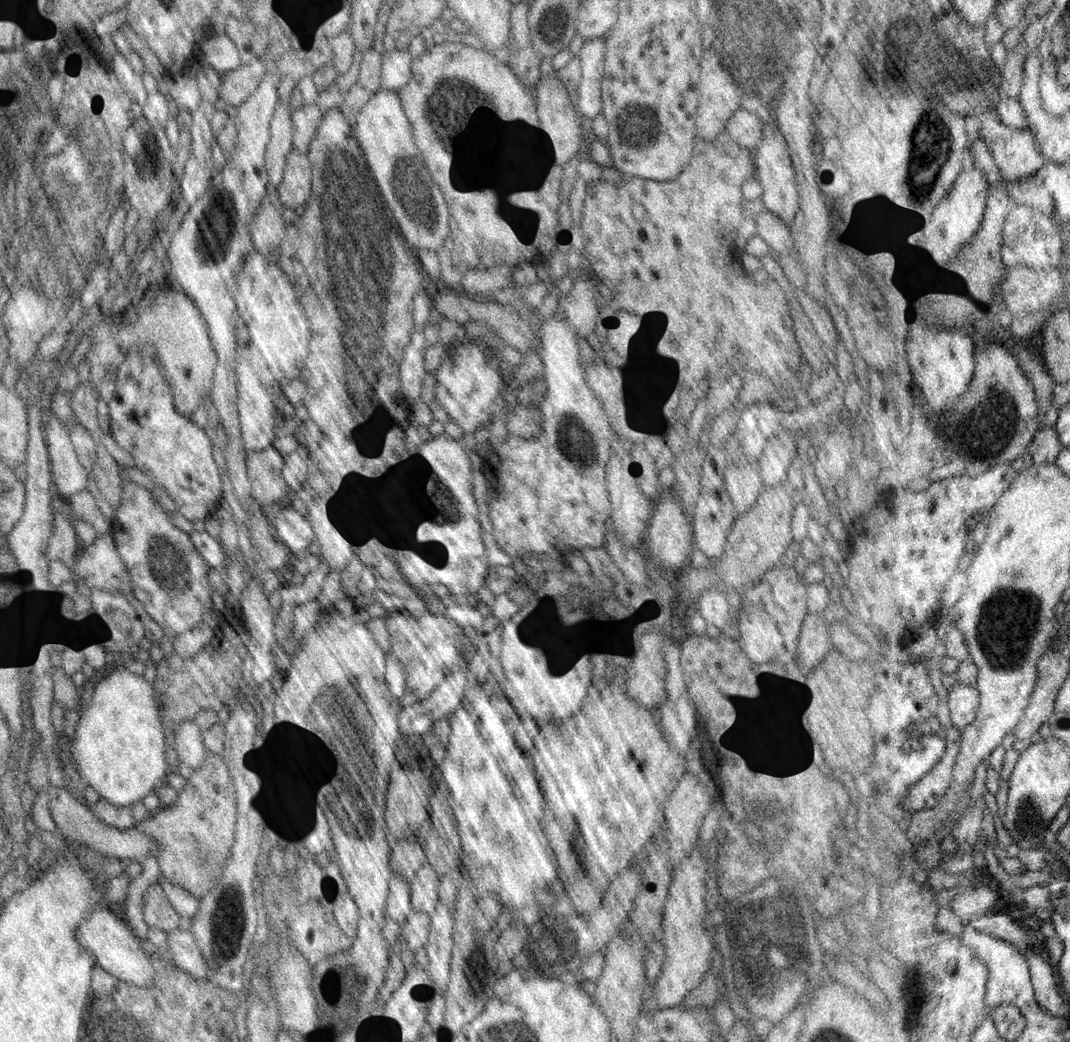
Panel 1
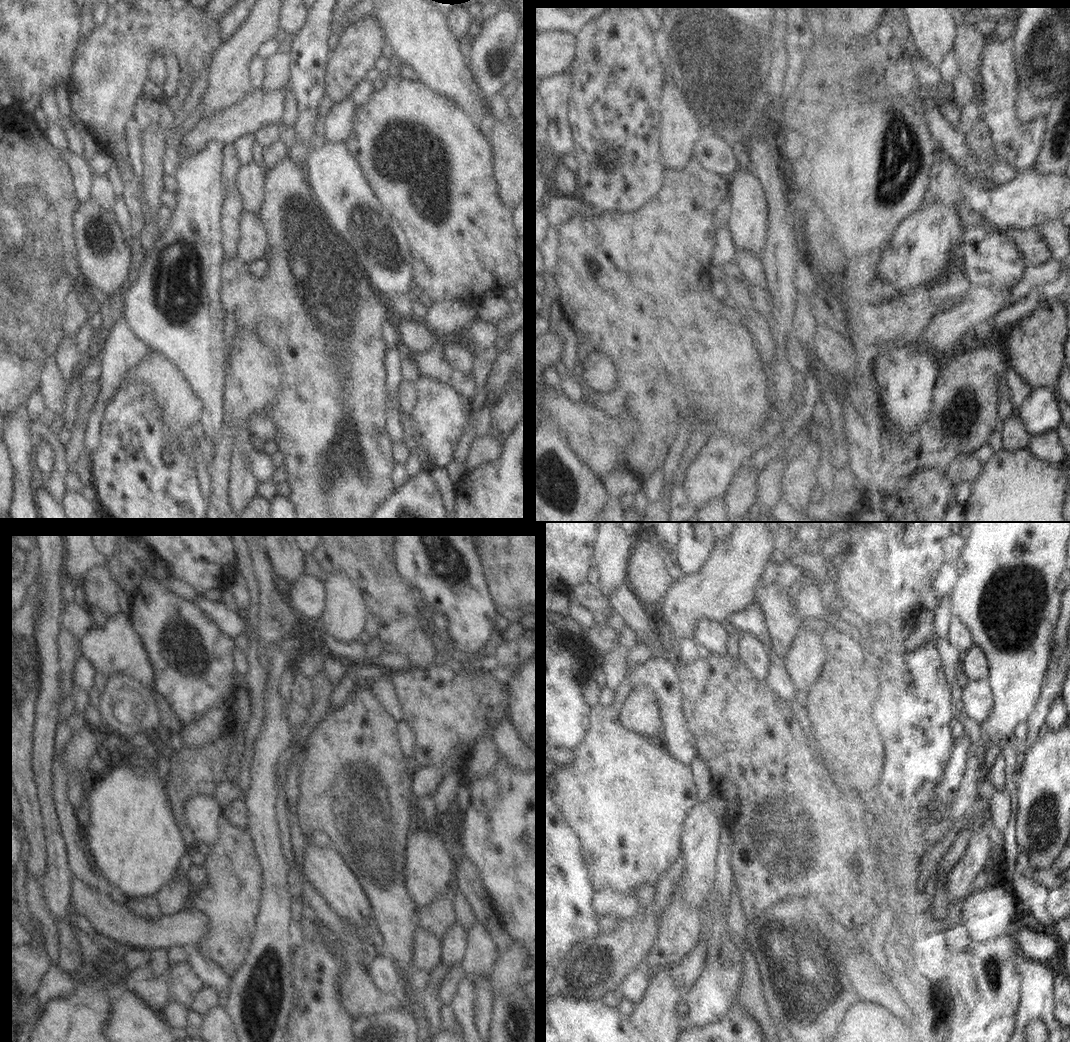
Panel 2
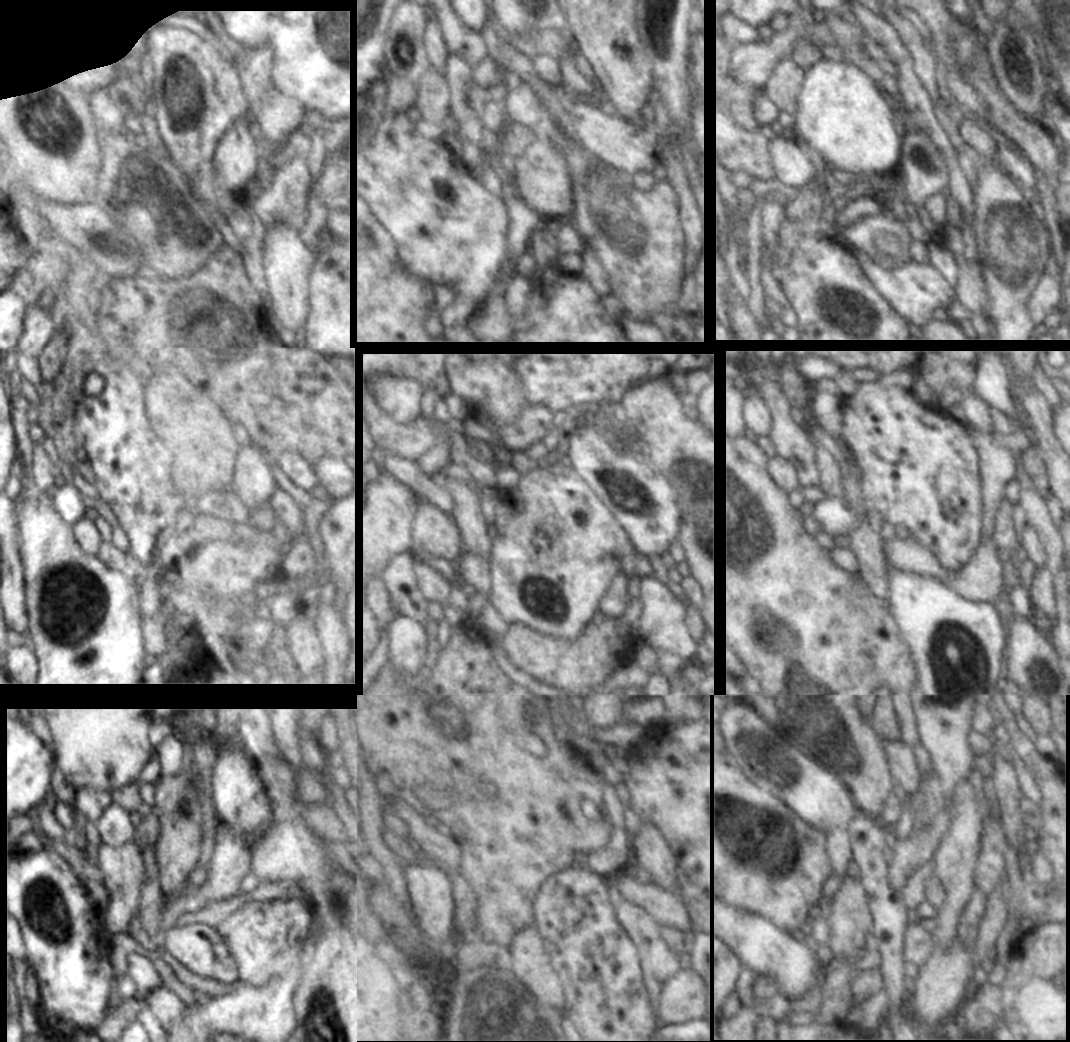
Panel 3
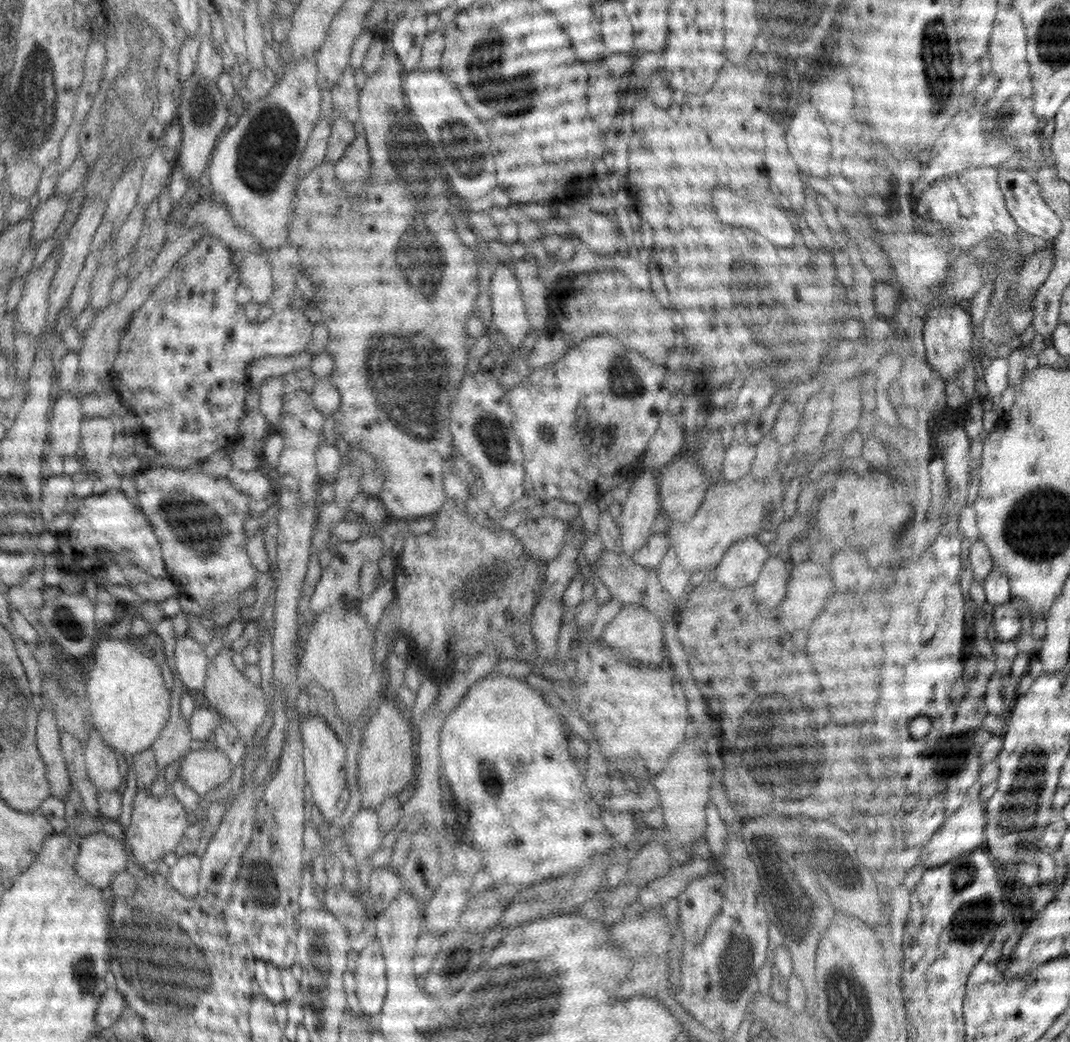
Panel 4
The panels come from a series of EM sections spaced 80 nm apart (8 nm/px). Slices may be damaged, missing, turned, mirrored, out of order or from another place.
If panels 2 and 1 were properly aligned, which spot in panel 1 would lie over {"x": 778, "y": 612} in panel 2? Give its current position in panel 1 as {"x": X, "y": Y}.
{"x": 786, "y": 606}

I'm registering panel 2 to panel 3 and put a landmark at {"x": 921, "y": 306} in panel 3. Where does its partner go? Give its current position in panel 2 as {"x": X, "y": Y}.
{"x": 117, "y": 639}

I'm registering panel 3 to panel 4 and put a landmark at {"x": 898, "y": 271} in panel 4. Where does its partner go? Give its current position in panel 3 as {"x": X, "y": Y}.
{"x": 303, "y": 821}

